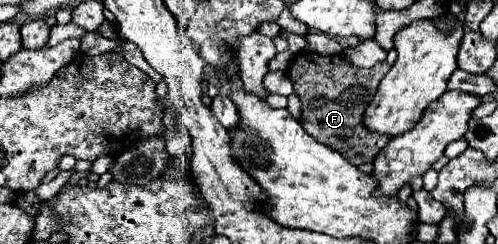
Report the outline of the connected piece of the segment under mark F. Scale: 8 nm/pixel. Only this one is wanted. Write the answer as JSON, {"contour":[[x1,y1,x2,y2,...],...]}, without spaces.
{"contour":[[303,51,301,57,295,57,293,63,289,65,289,77,293,81,293,87,295,87,295,93,301,97,301,125,303,129,315,137,319,143,339,151,349,163,353,163,355,167,361,165,361,163,367,163,367,161,373,161,375,155,389,143,389,137,381,137,377,133,371,133,365,129,363,125,363,111,365,107,369,105,369,99,375,95,375,89,379,85,379,81,385,77,385,73,389,71,391,67,383,61,371,69,361,69,357,71,357,67,347,67,347,63,341,63,341,57,339,55,333,55,333,57,323,57,323,55,317,55,317,53,311,53,311,51]]}

